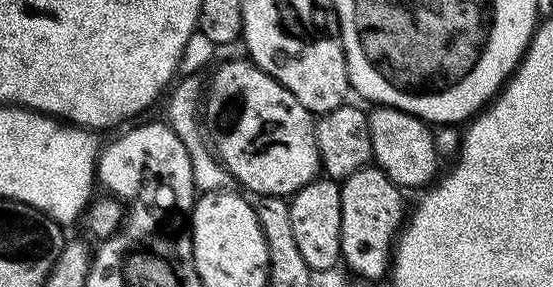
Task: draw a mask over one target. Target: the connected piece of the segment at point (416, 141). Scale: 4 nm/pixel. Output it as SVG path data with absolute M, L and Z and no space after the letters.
M377 106L370 109L368 116L373 162L377 169L387 175L396 186L401 187L402 191L417 189L420 191L428 187L439 174L439 169L437 170L439 157L430 123L390 106Z

